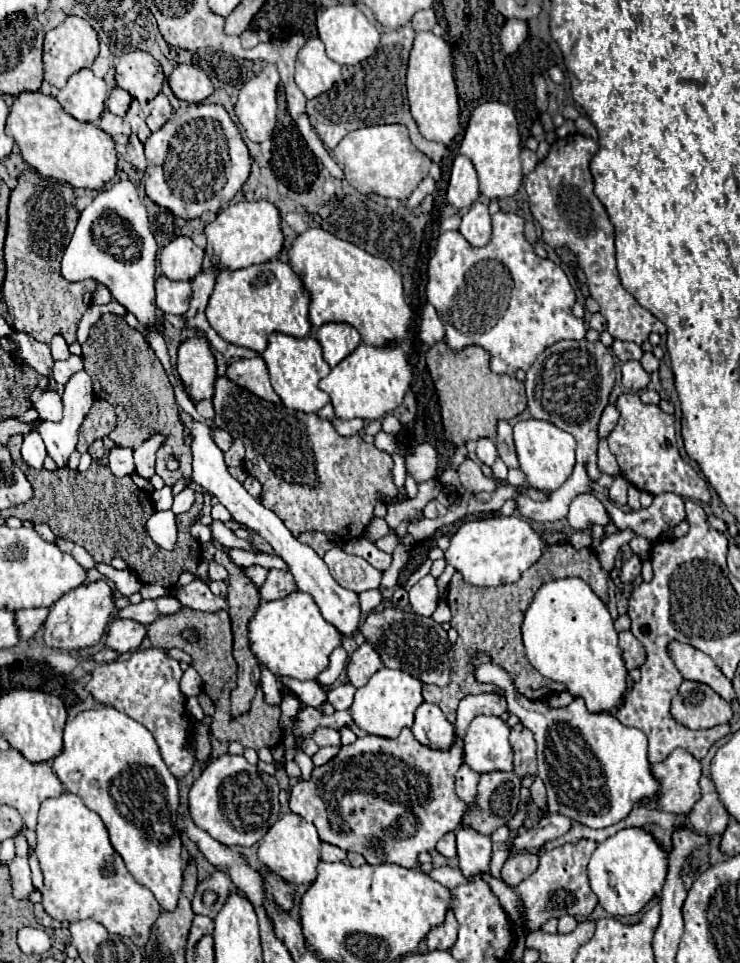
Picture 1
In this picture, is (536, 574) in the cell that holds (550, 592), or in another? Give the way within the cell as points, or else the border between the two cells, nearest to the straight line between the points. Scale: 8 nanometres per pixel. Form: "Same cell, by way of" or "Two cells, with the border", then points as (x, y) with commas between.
Two cells, with the border (523, 640), (522, 624), (524, 623), (526, 610), (532, 605), (536, 592), (546, 582), (562, 578), (581, 578), (588, 583), (592, 592), (604, 604)

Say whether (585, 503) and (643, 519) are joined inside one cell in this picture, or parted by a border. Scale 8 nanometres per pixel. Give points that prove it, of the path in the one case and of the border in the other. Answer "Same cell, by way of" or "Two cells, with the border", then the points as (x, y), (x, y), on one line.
Two cells, with the border (589, 493), (593, 494), (606, 507), (606, 510), (610, 513), (611, 521)

